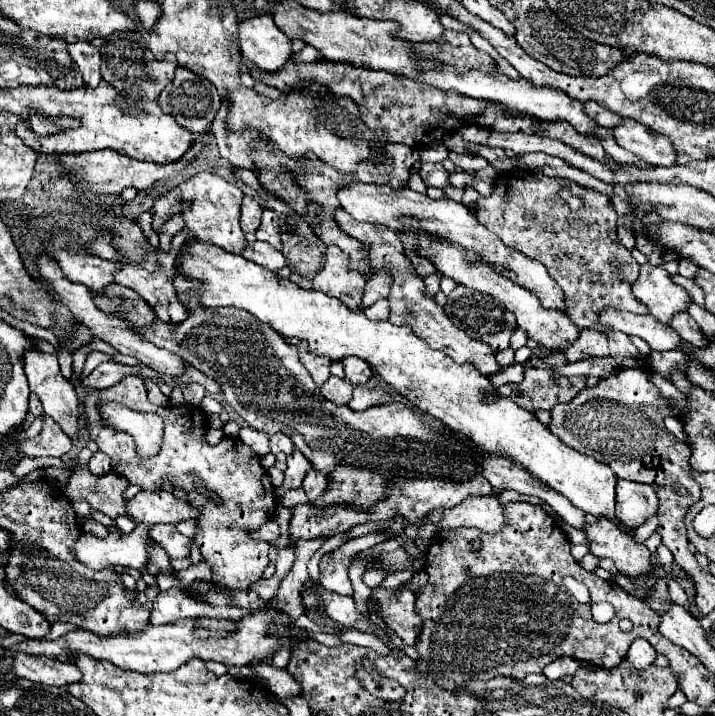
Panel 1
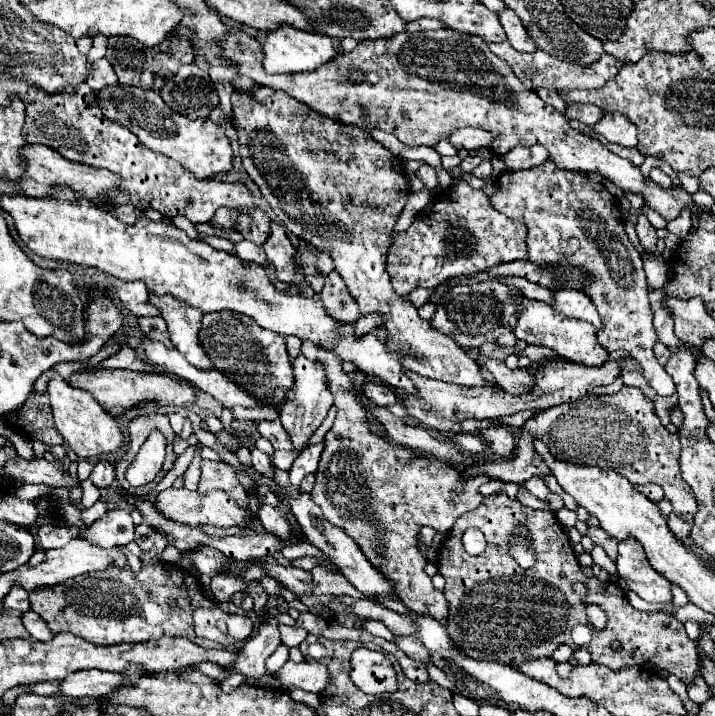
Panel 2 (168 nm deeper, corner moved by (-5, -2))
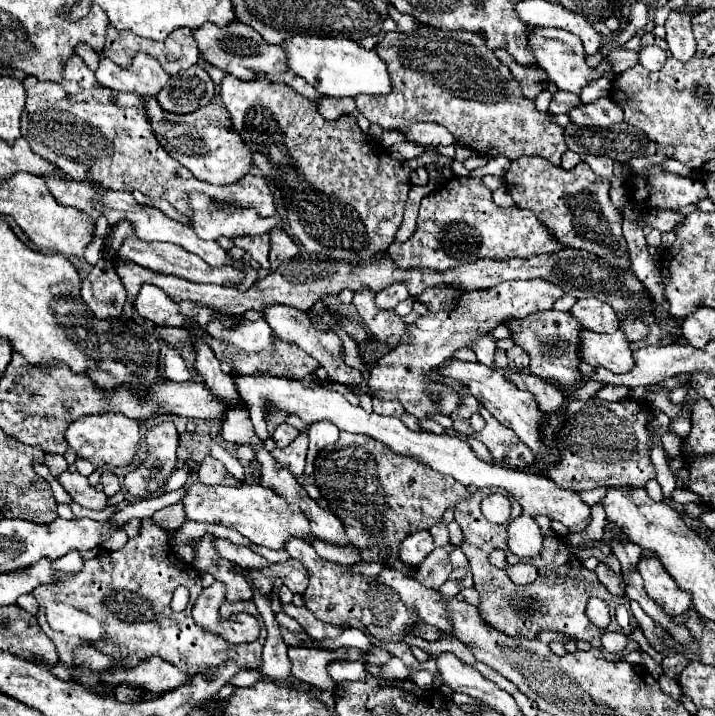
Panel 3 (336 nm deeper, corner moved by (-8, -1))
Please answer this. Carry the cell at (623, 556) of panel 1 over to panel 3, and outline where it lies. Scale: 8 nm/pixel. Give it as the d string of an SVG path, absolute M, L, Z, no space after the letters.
M642 556L638 562L638 572L644 580L646 594L654 598L666 614L684 614L690 608L690 594L680 590L676 582L672 582L656 556Z

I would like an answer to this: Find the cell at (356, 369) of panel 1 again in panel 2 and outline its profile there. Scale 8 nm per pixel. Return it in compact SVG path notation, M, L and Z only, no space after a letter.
M367 381L363 385L363 395L371 403L375 403L379 407L389 407L389 405L395 405L397 403L397 397L395 397L395 393L389 387L383 387L383 385L373 383L373 381Z

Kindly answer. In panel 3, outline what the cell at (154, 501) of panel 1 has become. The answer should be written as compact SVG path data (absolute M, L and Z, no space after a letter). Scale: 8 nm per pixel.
M194 482L186 486L182 506L188 520L234 528L242 536L246 536L250 542L272 550L282 550L284 542L290 536L298 536L302 540L314 538L308 530L308 520L304 518L304 514L296 506L272 494L272 490L262 488L260 484L252 484L252 486L242 484L240 488L232 488L232 486L204 486Z

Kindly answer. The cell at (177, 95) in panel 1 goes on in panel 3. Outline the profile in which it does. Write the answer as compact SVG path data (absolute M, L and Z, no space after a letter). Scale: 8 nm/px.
M194 64L188 70L170 76L168 86L164 86L156 98L164 110L186 114L210 104L214 94L212 78L202 66Z

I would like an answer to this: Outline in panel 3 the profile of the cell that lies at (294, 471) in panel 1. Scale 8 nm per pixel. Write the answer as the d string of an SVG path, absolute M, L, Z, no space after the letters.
M316 422L310 426L310 448L308 448L308 460L306 460L306 474L312 474L314 470L314 458L318 450L322 450L328 444L334 444L338 440L338 428L330 422Z

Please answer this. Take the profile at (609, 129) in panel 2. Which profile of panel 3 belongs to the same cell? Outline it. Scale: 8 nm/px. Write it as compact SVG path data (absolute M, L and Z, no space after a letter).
M598 98L596 102L582 104L580 108L572 110L568 114L574 124L580 126L600 126L600 128L610 128L614 124L624 122L622 108L616 106L610 98Z

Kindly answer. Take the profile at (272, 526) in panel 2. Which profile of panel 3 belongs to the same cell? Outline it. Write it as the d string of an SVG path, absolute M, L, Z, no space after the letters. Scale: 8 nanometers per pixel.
M290 538L284 546L284 550L300 560L304 568L310 574L310 584L304 592L306 608L322 622L330 622L336 626L344 626L348 620L358 618L366 630L380 642L402 642L404 640L404 630L406 626L418 622L416 610L408 610L396 592L392 592L388 586L378 582L376 578L364 578L364 576L352 576L348 574L346 566L332 564L328 560L322 560L314 548L300 540L300 538Z

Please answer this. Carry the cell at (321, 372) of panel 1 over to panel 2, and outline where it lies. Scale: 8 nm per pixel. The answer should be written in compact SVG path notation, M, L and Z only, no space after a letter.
M303 355L293 359L293 379L295 383L287 393L287 401L280 411L279 419L293 441L293 449L301 451L331 409L333 395L329 395L329 389L325 387L325 367L321 363L309 361Z

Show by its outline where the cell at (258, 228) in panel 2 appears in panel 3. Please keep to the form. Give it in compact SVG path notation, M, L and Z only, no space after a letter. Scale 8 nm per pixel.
M258 234L258 236L244 236L244 238L234 238L232 240L236 246L244 248L252 260L260 264L260 268L270 268L268 264L268 250L270 250L270 234Z

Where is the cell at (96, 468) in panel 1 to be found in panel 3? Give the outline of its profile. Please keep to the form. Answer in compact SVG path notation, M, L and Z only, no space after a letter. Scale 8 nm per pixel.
M108 470L102 472L100 484L104 486L104 494L106 494L106 496L114 496L116 492L120 492L120 482L118 482L116 474L112 474L112 472L108 472Z

